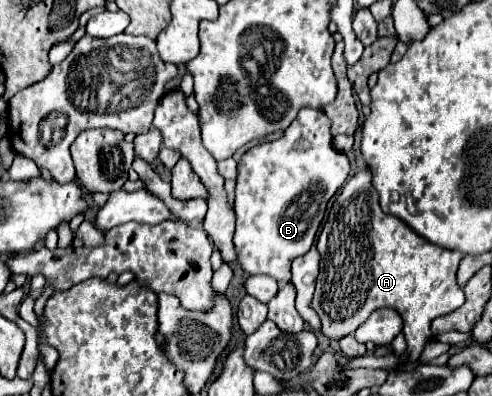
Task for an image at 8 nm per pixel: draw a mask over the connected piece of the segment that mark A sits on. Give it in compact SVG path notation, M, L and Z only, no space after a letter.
M368 168L356 172L340 192L334 196L332 208L328 212L328 220L318 238L320 260L320 276L316 280L316 292L312 298L312 308L322 320L322 332L328 338L342 338L352 334L374 310L378 308L394 308L404 320L404 336L408 342L408 350L402 356L402 368L414 370L418 366L416 356L420 356L420 348L430 340L430 322L438 316L444 316L464 304L464 292L456 282L456 270L462 260L460 252L446 250L434 246L432 242L418 236L410 230L400 218L384 214L378 204L378 194L370 184Z

